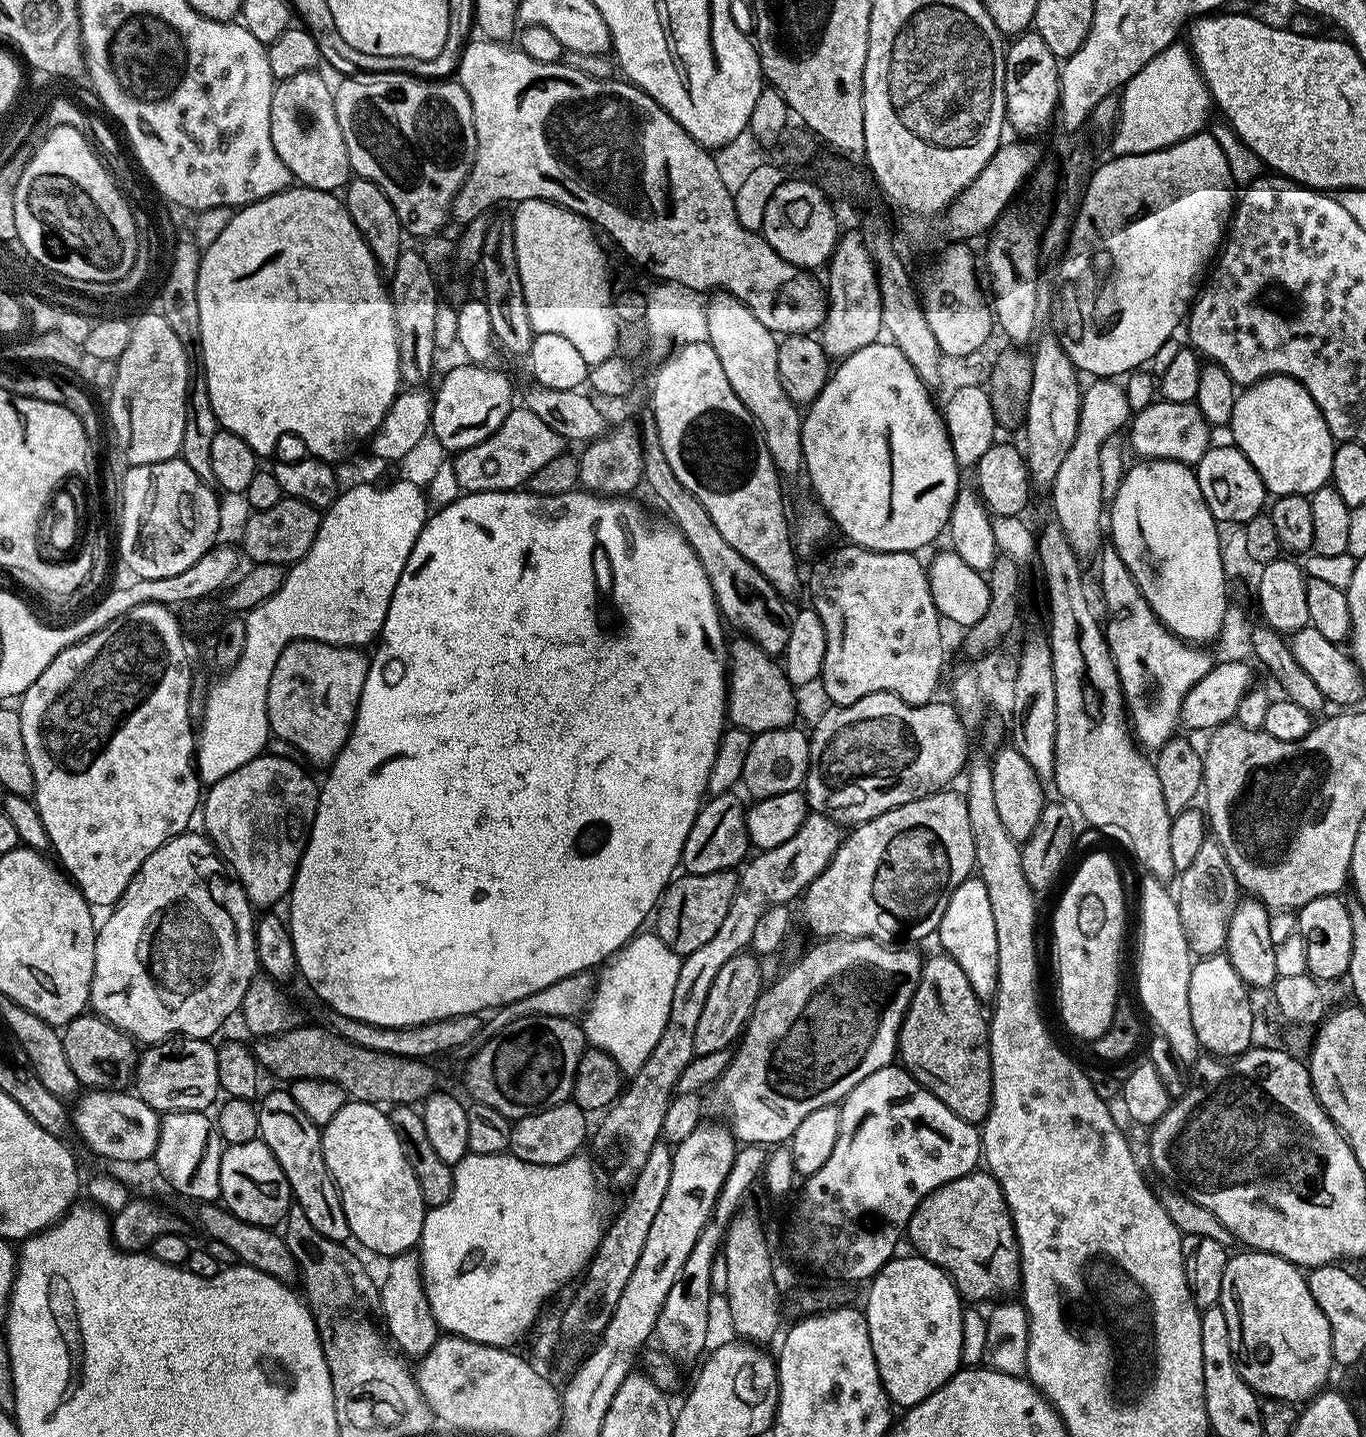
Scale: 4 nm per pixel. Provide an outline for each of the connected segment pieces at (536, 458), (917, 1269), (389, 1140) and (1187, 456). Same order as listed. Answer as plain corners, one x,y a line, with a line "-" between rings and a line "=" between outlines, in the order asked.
516,406
506,418
506,422
502,422
502,426
498,426
498,430
494,430
494,434
490,434
490,438
455,453
451,463
458,476
458,486
465,493
510,492
523,489
531,481
532,476
538,474
538,470
542,470
542,466
546,466
546,462
554,462
554,458
561,456
565,448
564,439
558,434
554,434
554,430
550,430
550,426
546,426
546,422
542,422
542,418
538,418
538,414
534,414
529,408
=
919,1254
897,1255
883,1264
880,1271
872,1277
868,1288
868,1301
862,1304
862,1311
870,1330
870,1346
886,1390
893,1405
907,1410
922,1403
934,1394
960,1371
962,1361
962,1318
964,1308
962,1297
956,1291
956,1283
934,1262
=
349,1099
342,1110
338,1110
338,1114
334,1114
334,1118
323,1125
320,1141
324,1161
336,1189
340,1191
342,1210
346,1214
351,1239
356,1239
362,1247
377,1252
383,1258
413,1251
419,1245
424,1229
426,1205
418,1186
418,1178
414,1178
414,1170
410,1170
410,1162
402,1150
402,1142
388,1120
388,1112
383,1107
=
1157,399
1131,417
1127,432
1137,457
1145,460
1173,460
1194,466
1214,444
1213,429
1206,422
1206,418
1202,418
1202,410
1198,410
1195,402
1187,404

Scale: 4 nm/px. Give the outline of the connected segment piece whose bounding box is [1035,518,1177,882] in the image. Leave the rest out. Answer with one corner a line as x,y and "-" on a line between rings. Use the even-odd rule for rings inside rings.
1048,518
1048,521
1041,526
1040,532
1035,533
1036,538
1036,556
1040,560
1040,566
1044,570
1044,580
1048,583
1048,628
1046,627
1046,635
1048,645
1052,647
1052,657
1054,658
1054,694
1056,695
1056,705
1058,706
1058,714
1056,715
1056,770
1054,773
1054,785
1061,792
1063,799
1070,802
1071,807
1084,815
1084,820
1088,824
1093,824
1096,828
1101,828
1108,836
1113,836
1120,844
1125,844
1132,851
1132,856
1145,869
1147,875
1157,877
1165,882
1171,881
1177,875
1176,867
1174,866
1174,854
1170,854
1170,826
1172,825
1172,815
1166,810
1166,798
1162,798
1162,785
1158,783
1158,774
1156,773
1155,763
1151,759
1148,760
1139,752
1137,741
1134,739
1130,731
1130,720
1126,715
1124,706
1124,692
1120,689
1120,679
1116,673
1116,662
1113,660
1108,643
1104,637
1104,629
1102,620
1096,617
1096,612
1092,609
1092,604
1088,601
1088,592
1084,589
1084,572
1080,569
1082,560
1076,556
1074,550
1071,549
1070,541
1066,538
1066,532
1055,518

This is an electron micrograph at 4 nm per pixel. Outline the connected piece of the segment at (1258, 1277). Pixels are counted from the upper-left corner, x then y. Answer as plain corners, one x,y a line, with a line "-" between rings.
1240,1251
1244,1252
1229,1255
1226,1262
1218,1305
1226,1314
1226,1326
1230,1326
1230,1354
1234,1354
1234,1366
1238,1366
1238,1374
1242,1374
1257,1397
1288,1400
1294,1405
1307,1402
1327,1385
1324,1383
1328,1380
1328,1371
1334,1368
1330,1322
1326,1322
1326,1314
1318,1310
1318,1302
1314,1302
1314,1294
1310,1294
1307,1275
1296,1265
1269,1252

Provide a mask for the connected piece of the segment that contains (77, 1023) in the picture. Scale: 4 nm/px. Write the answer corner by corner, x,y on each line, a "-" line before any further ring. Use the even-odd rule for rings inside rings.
81,1014
66,1025
62,1035
70,1070
74,1070
85,1089
124,1090
129,1087
136,1071
138,1048
132,1037
126,1035
121,1028
114,1027
101,1016

